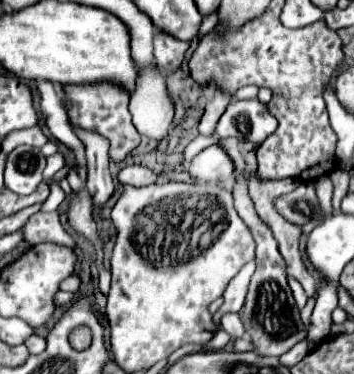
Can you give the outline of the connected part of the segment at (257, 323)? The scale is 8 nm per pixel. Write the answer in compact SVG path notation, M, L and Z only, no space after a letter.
M223 139L219 143L221 147L225 147L225 151L229 151L237 171L235 171L235 187L233 187L233 197L235 197L235 209L239 213L239 217L249 225L253 237L255 237L255 243L257 243L257 269L251 277L251 283L249 283L249 293L247 293L247 301L243 305L243 309L239 311L241 315L241 321L247 329L247 333L251 333L251 339L253 339L253 345L257 347L257 351L261 355L273 355L273 357L279 357L283 353L287 353L295 343L303 341L307 337L307 327L305 323L301 321L301 313L295 305L295 299L293 299L293 293L289 289L289 283L287 283L287 273L285 273L285 261L277 249L277 241L271 233L271 229L261 221L261 217L257 215L255 211L255 205L247 193L247 183L243 181L241 177L241 171L245 167L245 157L243 157L243 149L239 147L239 141L237 139Z

